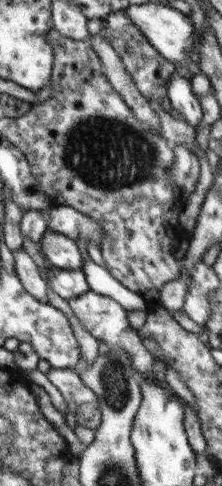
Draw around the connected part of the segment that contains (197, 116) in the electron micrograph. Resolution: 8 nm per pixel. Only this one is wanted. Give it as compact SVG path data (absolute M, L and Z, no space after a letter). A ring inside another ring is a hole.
M172 75L166 85L166 94L171 106L182 115L187 124L197 128L202 120L202 106L199 98L192 91L190 78Z

